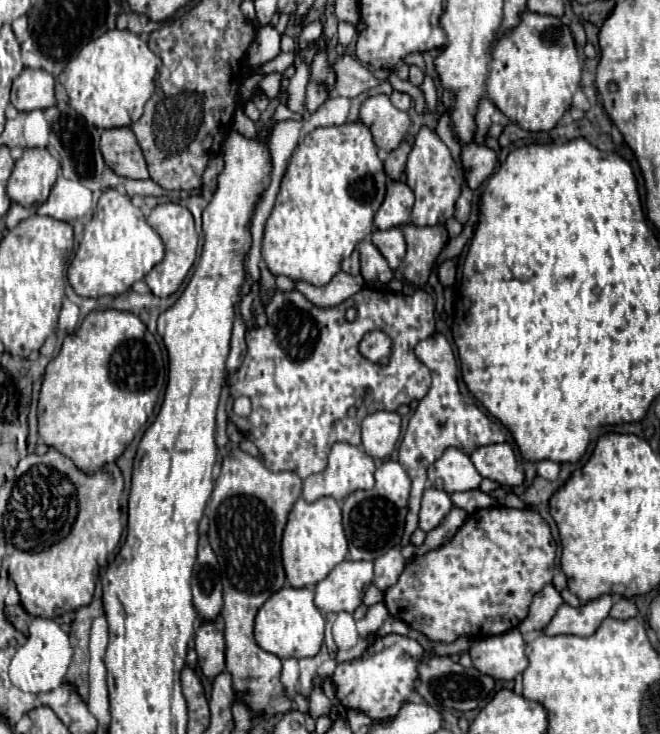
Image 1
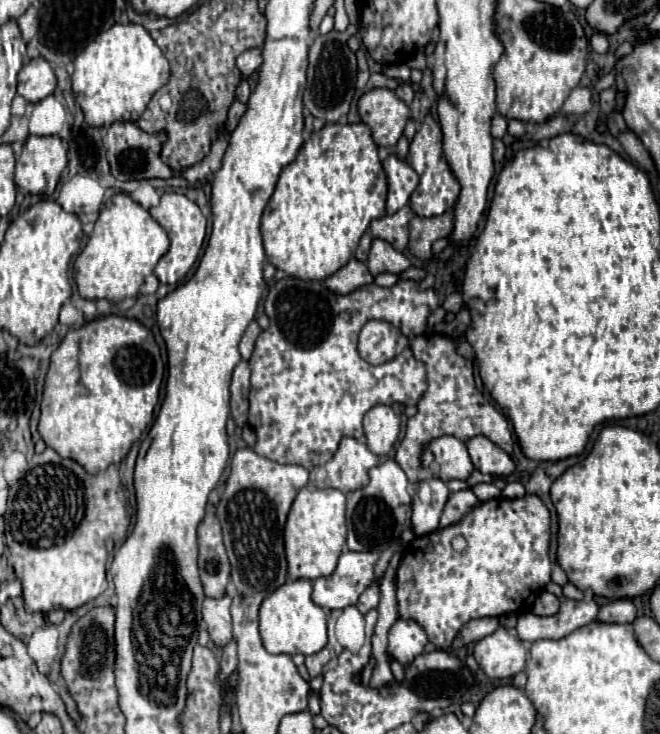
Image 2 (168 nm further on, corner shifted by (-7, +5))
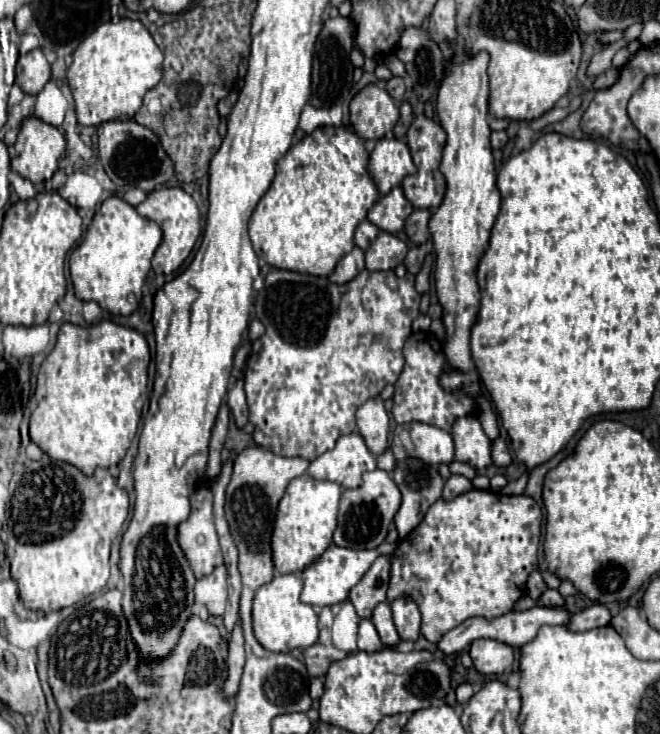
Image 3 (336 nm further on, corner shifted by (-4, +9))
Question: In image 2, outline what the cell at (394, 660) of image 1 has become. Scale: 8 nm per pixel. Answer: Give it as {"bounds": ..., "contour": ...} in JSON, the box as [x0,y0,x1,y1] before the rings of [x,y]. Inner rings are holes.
{"bounds":[388,618,428,664],"contour":[[[398,618],[396,624],[388,632],[388,656],[396,658],[402,664],[410,664],[414,656],[422,654],[428,638],[422,626],[414,620],[402,620]]]}

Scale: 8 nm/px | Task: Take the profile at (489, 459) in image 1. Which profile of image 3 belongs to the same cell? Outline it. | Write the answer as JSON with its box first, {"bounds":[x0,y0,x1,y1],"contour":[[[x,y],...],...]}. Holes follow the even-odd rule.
{"bounds":[453,416,493,470],"contour":[[[477,416],[459,418],[453,424],[453,440],[455,440],[455,458],[459,462],[467,462],[477,470],[493,464],[491,440],[483,432]]]}

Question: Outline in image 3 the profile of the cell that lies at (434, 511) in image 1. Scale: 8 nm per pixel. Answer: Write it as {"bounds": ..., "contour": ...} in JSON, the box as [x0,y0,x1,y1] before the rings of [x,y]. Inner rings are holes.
{"bounds":[395,458,443,538],"contour":[[[407,458],[395,466],[395,484],[403,494],[399,512],[395,514],[395,526],[401,538],[405,538],[423,518],[425,510],[441,498],[443,478],[435,466],[423,464],[417,458]],[[411,484],[417,484],[415,488]]]}

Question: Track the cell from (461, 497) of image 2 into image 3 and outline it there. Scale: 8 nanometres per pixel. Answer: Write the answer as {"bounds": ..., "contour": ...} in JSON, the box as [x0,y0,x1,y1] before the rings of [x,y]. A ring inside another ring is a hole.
{"bounds":[443,476,473,500],"contour":[[[451,476],[443,488],[443,500],[453,500],[459,494],[465,494],[473,488],[473,484],[465,476]]]}

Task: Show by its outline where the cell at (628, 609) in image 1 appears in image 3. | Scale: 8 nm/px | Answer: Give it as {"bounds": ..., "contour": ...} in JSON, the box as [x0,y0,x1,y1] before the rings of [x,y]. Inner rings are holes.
{"bounds":[571,604,611,632],"contour":[[[593,604],[589,608],[585,608],[583,612],[575,614],[571,618],[571,628],[579,628],[579,632],[587,630],[587,628],[599,628],[599,626],[607,626],[611,622],[611,610],[605,604]]]}

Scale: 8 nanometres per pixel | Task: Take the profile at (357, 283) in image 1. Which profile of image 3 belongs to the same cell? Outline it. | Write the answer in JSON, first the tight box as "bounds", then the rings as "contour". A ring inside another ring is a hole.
{"bounds":[329,246,365,284],"contour":[[[357,246],[343,256],[343,260],[339,260],[339,264],[335,266],[335,270],[331,272],[329,280],[335,284],[347,284],[349,280],[353,280],[361,270],[365,270],[365,260],[363,260],[363,250],[359,250]]]}

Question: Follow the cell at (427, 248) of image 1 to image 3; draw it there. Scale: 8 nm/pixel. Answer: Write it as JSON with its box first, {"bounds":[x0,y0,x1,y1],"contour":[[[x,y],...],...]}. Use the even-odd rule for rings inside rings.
{"bounds":[405,210,431,244],"contour":[[[413,210],[405,222],[405,232],[413,244],[425,244],[431,236],[429,232],[429,210]]]}

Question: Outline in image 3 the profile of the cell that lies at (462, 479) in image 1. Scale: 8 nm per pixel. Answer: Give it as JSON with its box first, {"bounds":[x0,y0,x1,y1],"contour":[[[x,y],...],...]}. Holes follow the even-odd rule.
{"bounds":[402,422,455,466],"contour":[[[411,422],[402,427],[409,428],[409,434],[415,446],[413,456],[433,466],[451,464],[455,460],[455,444],[449,432],[431,424],[423,424],[423,422]]]}

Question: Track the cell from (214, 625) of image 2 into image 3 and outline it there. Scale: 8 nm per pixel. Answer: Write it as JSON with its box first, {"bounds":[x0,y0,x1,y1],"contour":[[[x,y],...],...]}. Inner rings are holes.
{"bounds":[195,566,227,616],"contour":[[[225,566],[215,568],[211,576],[197,580],[195,600],[203,604],[211,616],[223,616],[227,604],[227,570]]]}

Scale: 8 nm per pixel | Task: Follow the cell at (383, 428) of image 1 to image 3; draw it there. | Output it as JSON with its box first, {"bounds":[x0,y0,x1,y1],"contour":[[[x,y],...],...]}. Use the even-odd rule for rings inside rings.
{"bounds":[355,396,389,456],"contour":[[[381,396],[367,400],[357,410],[355,418],[357,418],[359,434],[363,436],[367,448],[371,448],[375,456],[383,454],[387,448],[387,440],[389,440],[389,414],[383,406]]]}

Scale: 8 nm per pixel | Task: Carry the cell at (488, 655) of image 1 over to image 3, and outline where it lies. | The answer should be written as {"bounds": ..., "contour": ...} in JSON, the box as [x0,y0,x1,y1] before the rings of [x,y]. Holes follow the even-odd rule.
{"bounds":[469,638,515,674],"contour":[[[479,638],[471,644],[469,650],[475,668],[481,674],[501,674],[505,668],[509,668],[515,660],[515,652],[509,644],[491,640],[491,638]]]}

